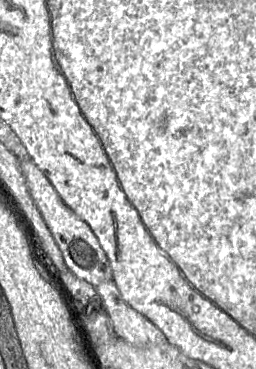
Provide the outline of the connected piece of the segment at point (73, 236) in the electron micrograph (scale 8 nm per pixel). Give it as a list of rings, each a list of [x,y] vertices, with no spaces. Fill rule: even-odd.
[[[19,159],[30,194],[60,249],[67,268],[92,286],[112,280],[108,258],[89,225],[69,208],[32,159]]]

